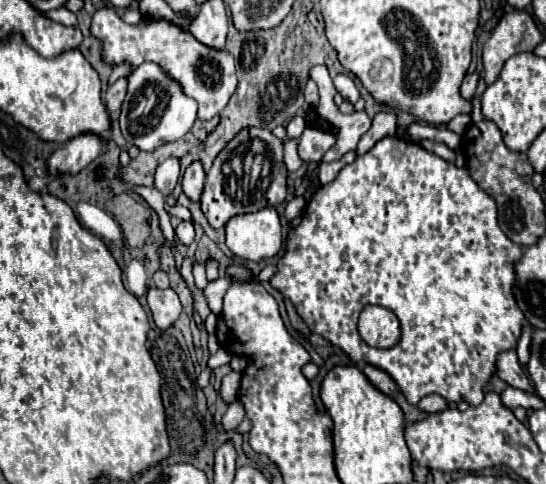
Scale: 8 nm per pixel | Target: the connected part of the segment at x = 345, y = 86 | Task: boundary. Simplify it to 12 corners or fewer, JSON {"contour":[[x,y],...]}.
{"contour":[[336,75],[334,87],[346,101],[360,97],[348,75]]}

